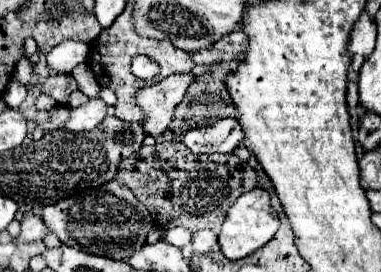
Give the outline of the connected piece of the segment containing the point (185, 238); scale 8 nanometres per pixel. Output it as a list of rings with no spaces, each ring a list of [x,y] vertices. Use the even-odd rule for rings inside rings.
[[[176,226],[176,228],[166,230],[164,236],[162,236],[162,240],[166,240],[168,244],[172,244],[172,246],[176,246],[176,248],[184,248],[186,244],[190,244],[192,232],[188,232],[188,230],[182,228],[182,226]]]

